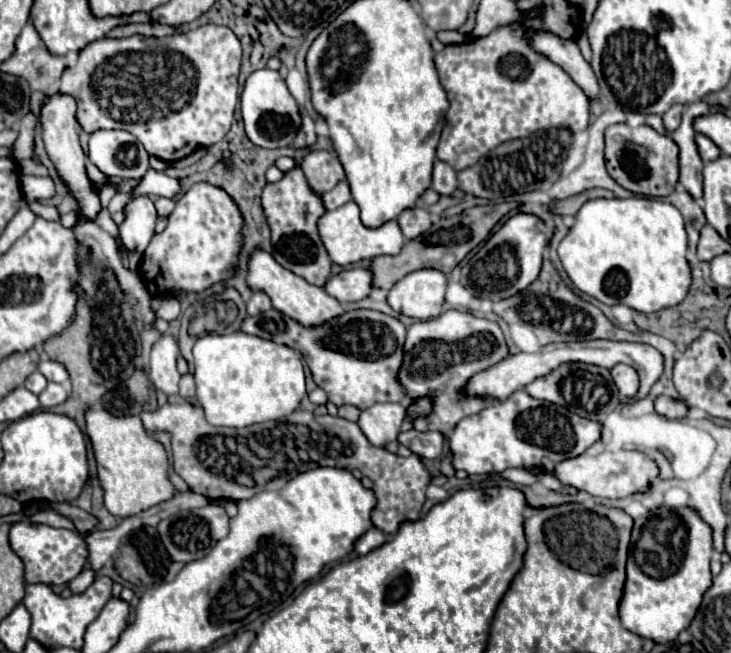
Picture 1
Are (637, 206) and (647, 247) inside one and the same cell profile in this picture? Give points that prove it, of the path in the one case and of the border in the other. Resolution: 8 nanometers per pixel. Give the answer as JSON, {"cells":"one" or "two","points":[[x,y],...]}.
{"cells":"one","points":[[629,227]]}

